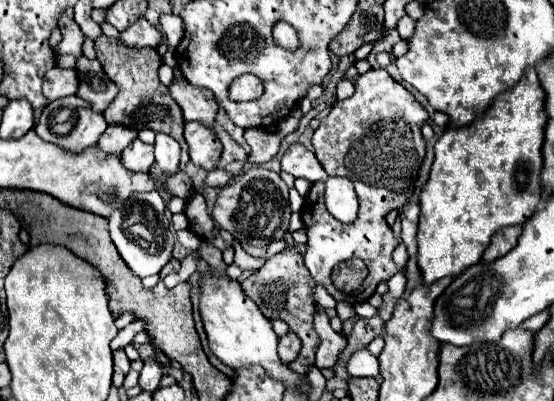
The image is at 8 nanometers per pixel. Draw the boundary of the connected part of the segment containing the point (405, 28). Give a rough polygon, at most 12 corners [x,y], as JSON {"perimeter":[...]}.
{"perimeter":[[410,16],[400,18],[398,32],[402,40],[414,34],[414,20]]}

